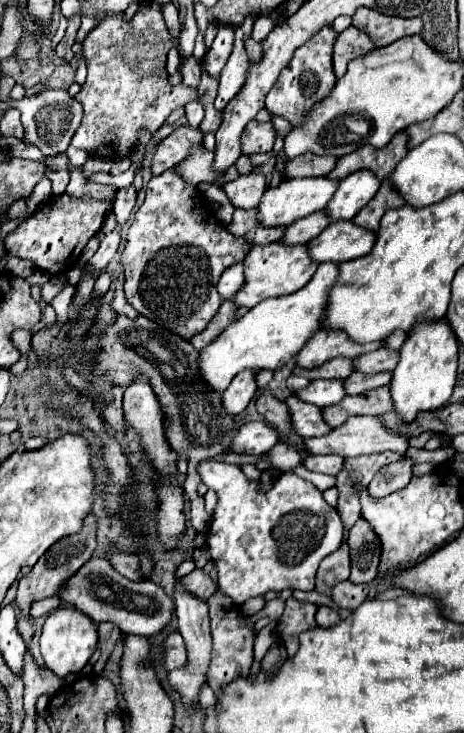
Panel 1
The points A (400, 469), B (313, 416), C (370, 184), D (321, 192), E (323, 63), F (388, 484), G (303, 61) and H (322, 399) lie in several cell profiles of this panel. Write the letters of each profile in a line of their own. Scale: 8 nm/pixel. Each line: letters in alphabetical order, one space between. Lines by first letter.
A F
B
C
D
E G
H

